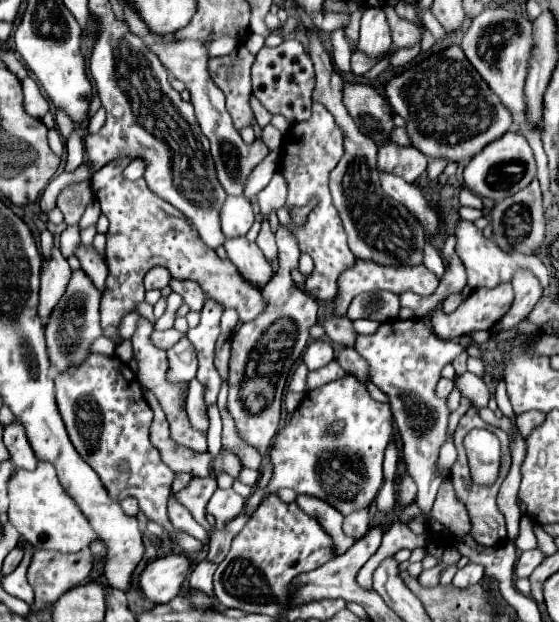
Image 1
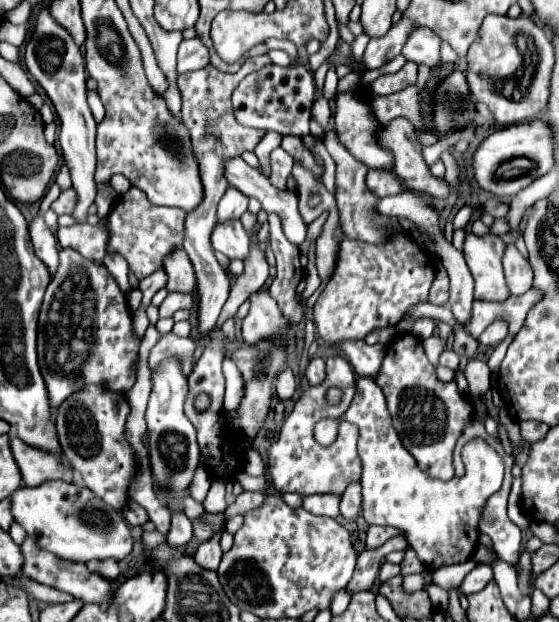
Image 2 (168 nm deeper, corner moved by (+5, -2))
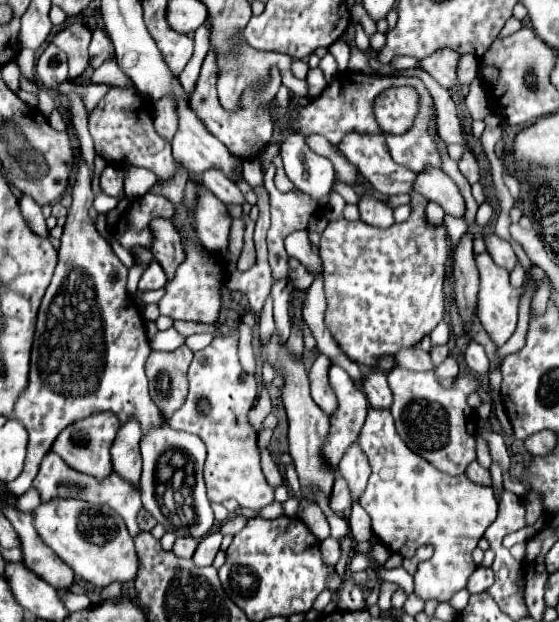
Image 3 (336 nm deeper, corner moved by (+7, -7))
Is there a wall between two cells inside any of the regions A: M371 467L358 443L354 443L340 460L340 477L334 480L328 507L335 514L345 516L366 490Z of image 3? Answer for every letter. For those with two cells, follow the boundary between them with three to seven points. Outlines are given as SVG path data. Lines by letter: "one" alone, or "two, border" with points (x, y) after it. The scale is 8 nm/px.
A: two, border (340, 477), (347, 484), (352, 504)

